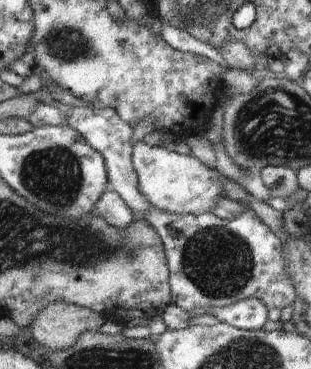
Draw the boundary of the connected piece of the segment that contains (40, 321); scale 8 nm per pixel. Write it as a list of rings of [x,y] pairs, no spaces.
[[[57,301],[39,311],[29,323],[30,338],[51,351],[61,351],[73,347],[85,331],[100,331],[106,321],[103,315],[87,309],[85,306],[71,305]]]

